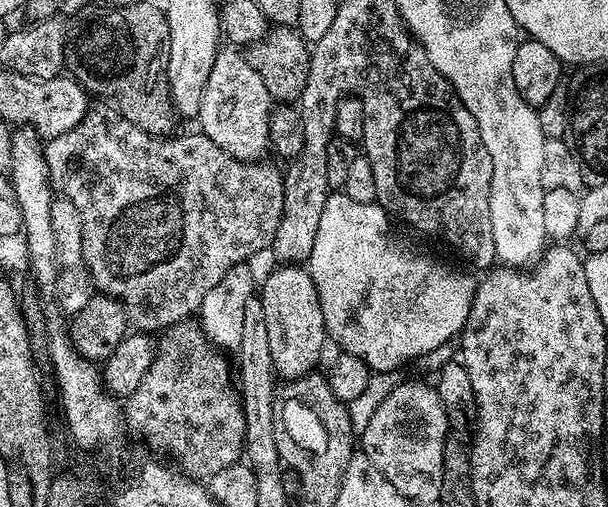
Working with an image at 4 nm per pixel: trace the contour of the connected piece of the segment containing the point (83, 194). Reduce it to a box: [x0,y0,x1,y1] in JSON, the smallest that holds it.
[43,104,284,331]

